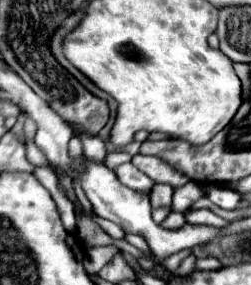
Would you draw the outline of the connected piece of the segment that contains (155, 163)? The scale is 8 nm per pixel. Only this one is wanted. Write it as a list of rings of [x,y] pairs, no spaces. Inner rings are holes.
[[[135,155],[133,165],[139,171],[143,171],[147,177],[151,177],[153,183],[167,183],[171,187],[183,187],[185,183],[191,181],[187,175],[183,175],[181,171],[177,171],[175,167],[171,167],[167,161],[159,159],[159,157]]]

